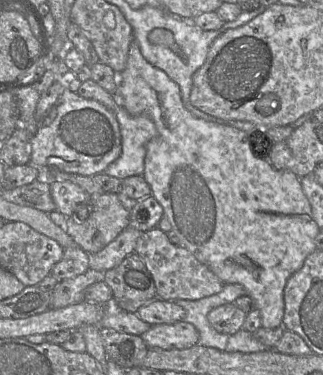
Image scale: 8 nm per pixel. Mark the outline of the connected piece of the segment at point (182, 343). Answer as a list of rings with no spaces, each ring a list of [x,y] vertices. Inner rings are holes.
[[[180,321],[173,324],[151,325],[141,338],[149,348],[186,349],[198,344],[199,332],[191,323]]]

